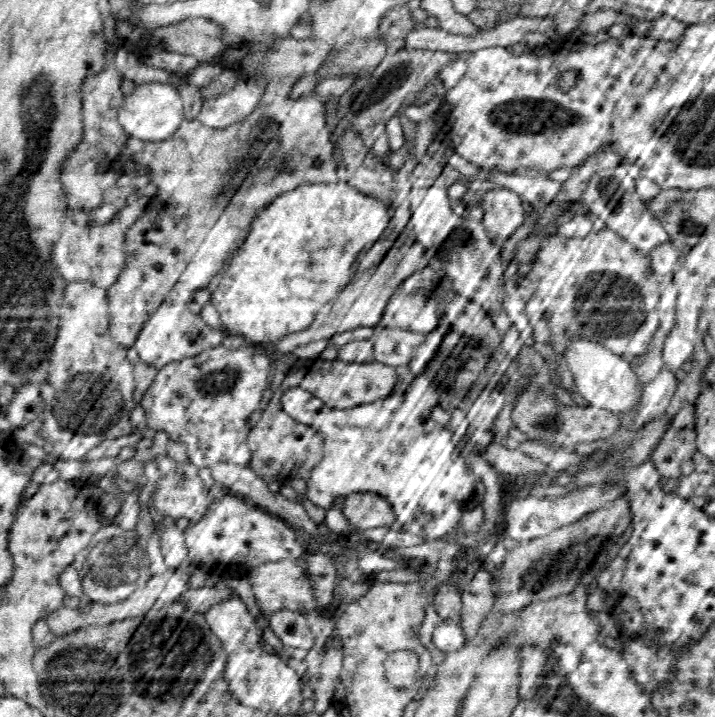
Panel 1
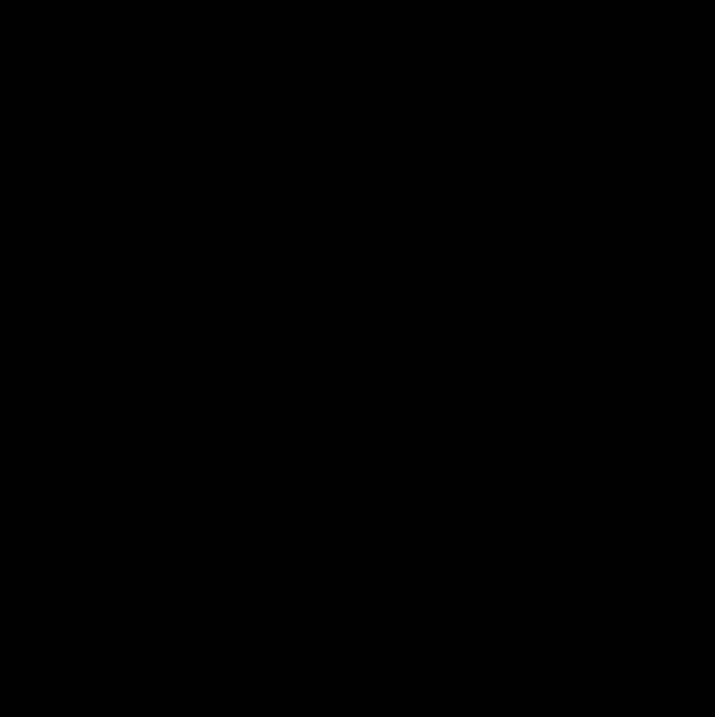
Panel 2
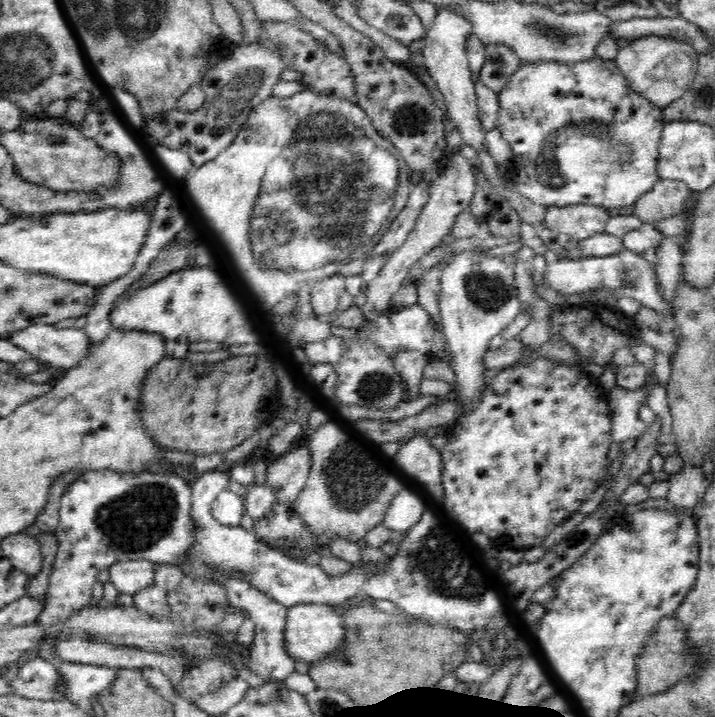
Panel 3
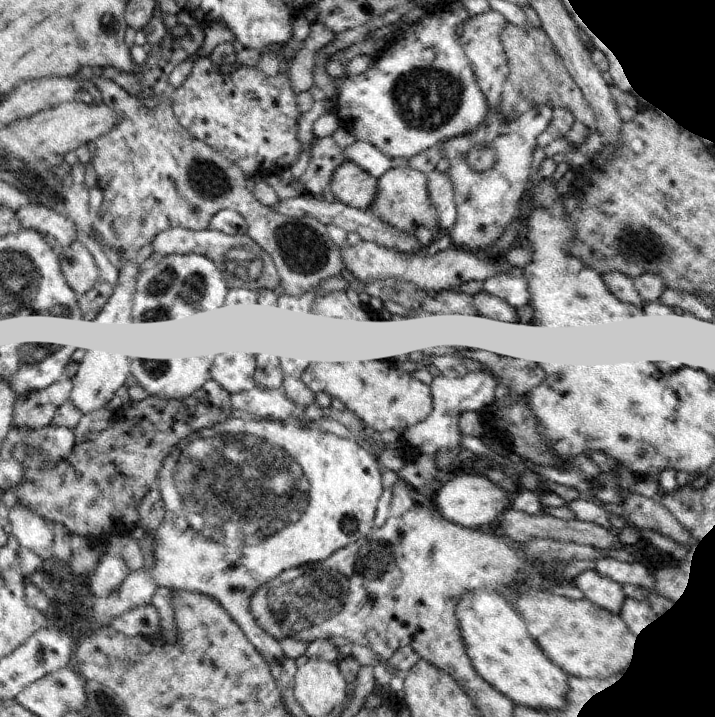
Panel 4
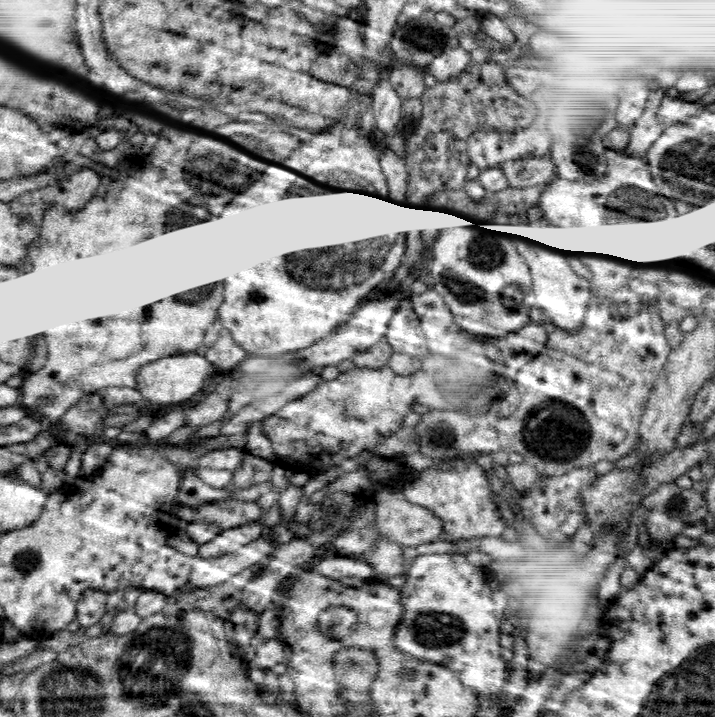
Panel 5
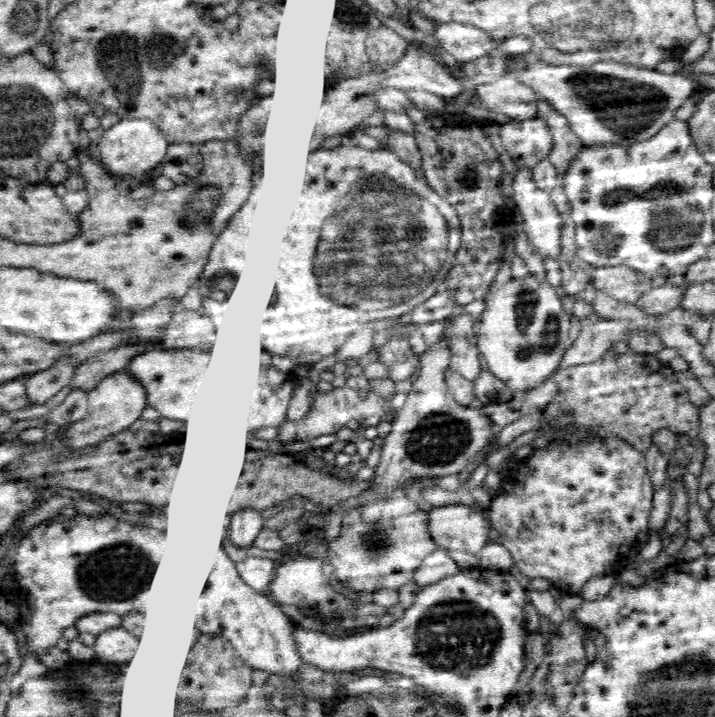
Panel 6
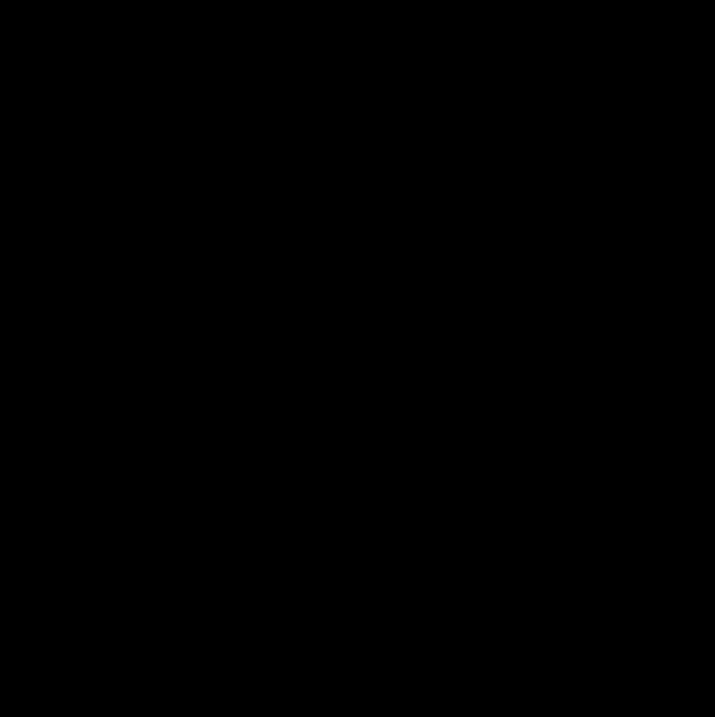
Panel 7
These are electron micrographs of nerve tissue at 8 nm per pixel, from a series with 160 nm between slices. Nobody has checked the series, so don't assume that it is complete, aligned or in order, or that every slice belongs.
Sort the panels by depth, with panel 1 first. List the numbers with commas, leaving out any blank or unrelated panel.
1, 5, 4, 6, 3

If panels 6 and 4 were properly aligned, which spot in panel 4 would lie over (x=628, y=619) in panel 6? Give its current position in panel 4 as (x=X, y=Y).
(x=272, y=3)

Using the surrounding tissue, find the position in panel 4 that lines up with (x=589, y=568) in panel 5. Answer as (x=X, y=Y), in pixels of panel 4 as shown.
(x=255, y=71)

